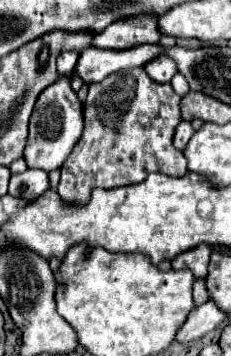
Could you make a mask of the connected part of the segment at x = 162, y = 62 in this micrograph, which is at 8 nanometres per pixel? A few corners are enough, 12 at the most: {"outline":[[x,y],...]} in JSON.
{"outline":[[159,56],[145,66],[155,82],[169,82],[177,72],[169,56]]}

